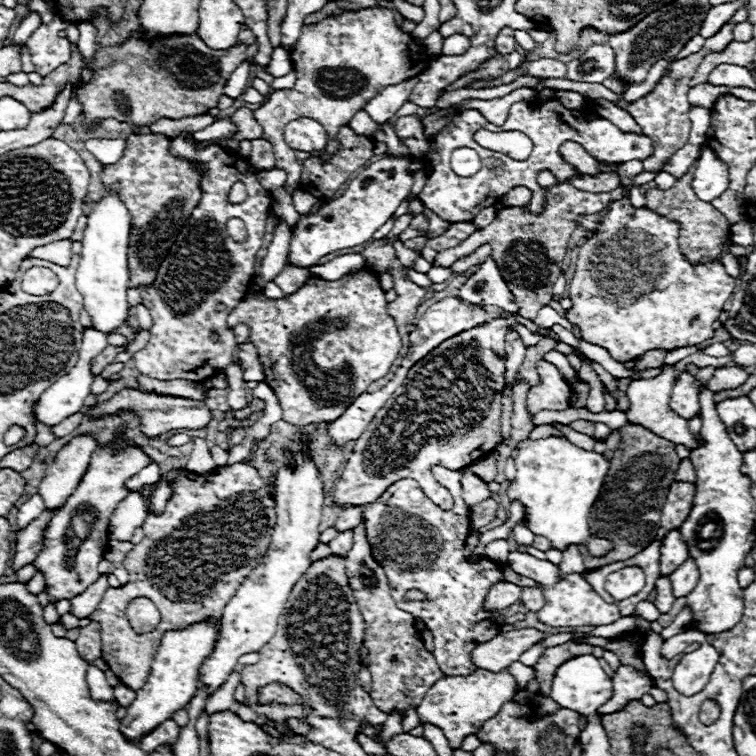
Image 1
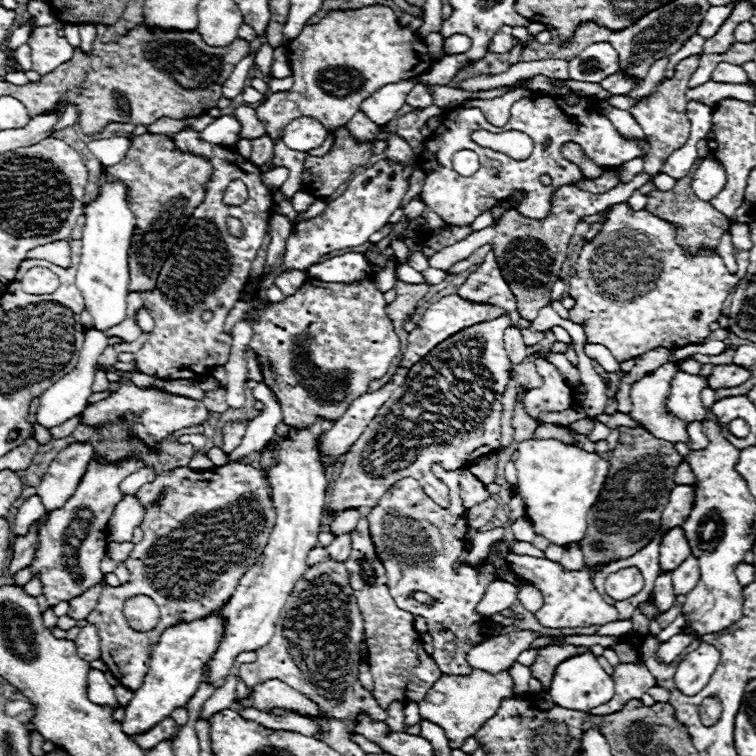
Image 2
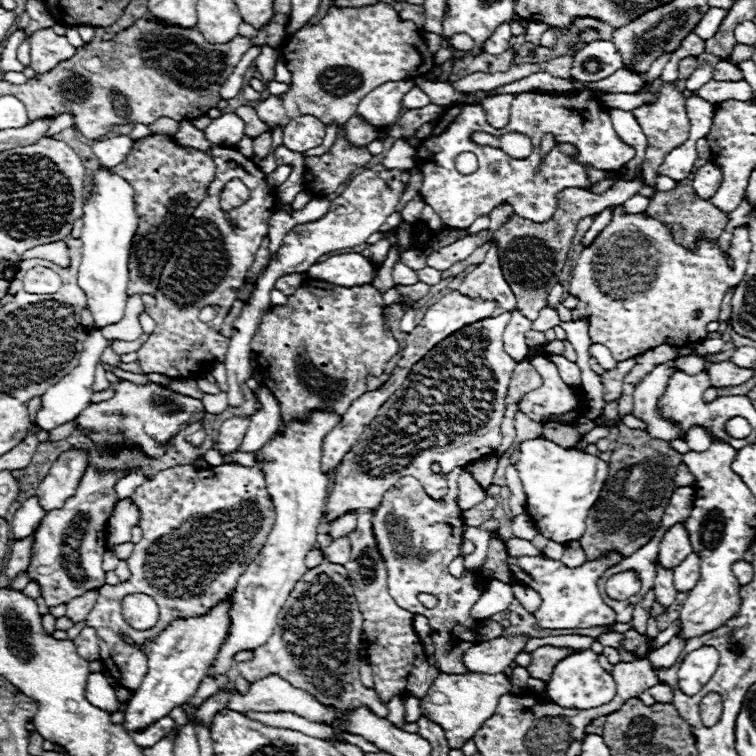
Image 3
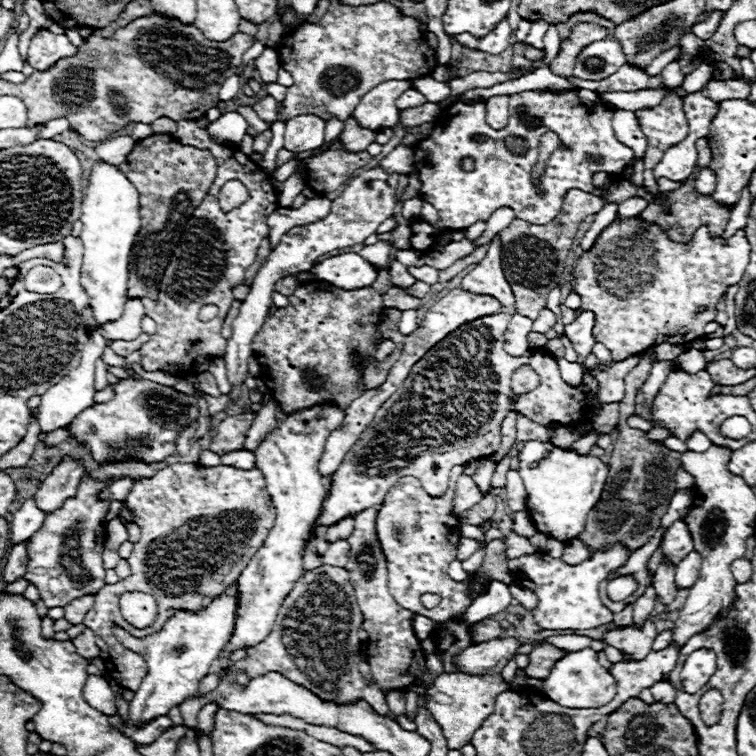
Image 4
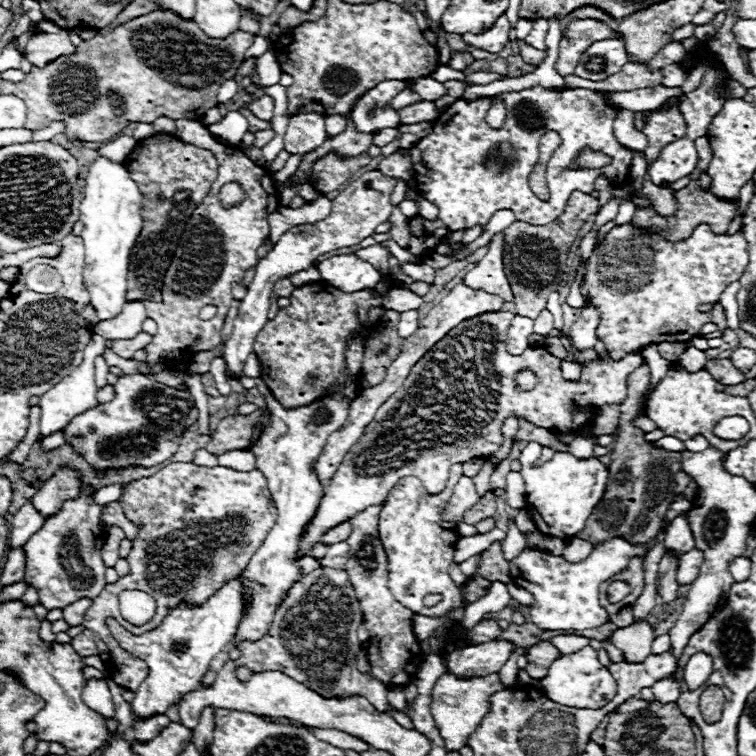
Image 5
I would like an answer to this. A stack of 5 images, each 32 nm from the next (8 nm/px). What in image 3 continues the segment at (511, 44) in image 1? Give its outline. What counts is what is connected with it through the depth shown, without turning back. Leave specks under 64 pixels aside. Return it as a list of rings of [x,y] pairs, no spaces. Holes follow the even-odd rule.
[[[502,24],[490,38],[488,42],[484,44],[484,50],[488,54],[502,54],[510,48],[510,38],[512,38],[512,32],[510,32],[510,26],[508,24]]]

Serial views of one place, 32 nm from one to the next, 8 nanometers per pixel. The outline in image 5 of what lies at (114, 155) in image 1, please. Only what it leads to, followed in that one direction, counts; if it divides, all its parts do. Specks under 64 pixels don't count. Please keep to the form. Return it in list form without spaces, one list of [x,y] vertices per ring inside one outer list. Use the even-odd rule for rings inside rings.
[[[118,136],[110,142],[106,142],[104,146],[98,148],[98,154],[108,158],[108,160],[116,160],[116,162],[124,162],[128,158],[128,154],[134,150],[138,142],[132,136]]]

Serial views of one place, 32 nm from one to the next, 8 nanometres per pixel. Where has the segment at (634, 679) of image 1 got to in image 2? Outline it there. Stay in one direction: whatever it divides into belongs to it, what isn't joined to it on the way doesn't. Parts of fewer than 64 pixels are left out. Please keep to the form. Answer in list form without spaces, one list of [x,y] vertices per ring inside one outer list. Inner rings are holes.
[[[618,664],[614,674],[614,684],[616,684],[616,692],[612,696],[610,702],[606,702],[604,706],[598,706],[592,710],[592,716],[606,716],[612,714],[616,710],[620,710],[628,700],[638,700],[644,692],[648,692],[648,688],[652,688],[656,684],[656,678],[648,672],[648,668],[642,664]]]

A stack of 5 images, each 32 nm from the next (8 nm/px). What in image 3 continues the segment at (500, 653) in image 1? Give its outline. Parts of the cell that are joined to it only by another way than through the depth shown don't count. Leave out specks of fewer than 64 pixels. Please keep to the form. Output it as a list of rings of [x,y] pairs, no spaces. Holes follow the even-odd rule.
[[[498,636],[488,642],[480,642],[464,654],[464,664],[470,672],[504,672],[522,652],[528,640],[528,636]]]

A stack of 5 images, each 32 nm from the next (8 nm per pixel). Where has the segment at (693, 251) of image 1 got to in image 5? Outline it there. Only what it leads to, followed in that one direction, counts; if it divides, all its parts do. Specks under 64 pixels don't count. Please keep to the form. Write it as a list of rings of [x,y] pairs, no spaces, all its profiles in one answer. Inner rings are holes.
[[[696,176],[690,178],[690,184],[682,190],[676,190],[674,192],[674,198],[678,200],[678,210],[674,212],[674,216],[660,216],[656,214],[654,206],[648,206],[644,210],[638,210],[632,218],[632,222],[638,226],[638,228],[656,228],[658,232],[662,232],[670,242],[680,242],[680,240],[686,240],[688,236],[692,236],[694,228],[700,226],[700,224],[708,224],[712,228],[712,232],[716,234],[725,234],[728,230],[728,224],[736,212],[736,206],[738,202],[726,202],[726,200],[718,200],[712,192],[702,192],[698,186],[696,186]]]

